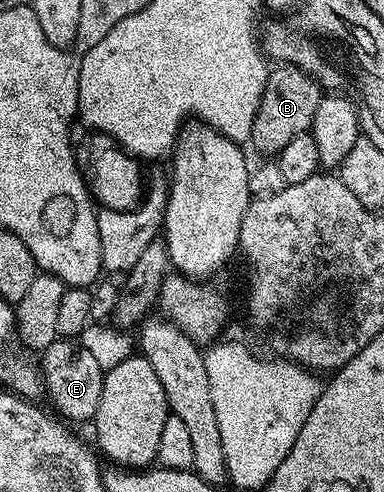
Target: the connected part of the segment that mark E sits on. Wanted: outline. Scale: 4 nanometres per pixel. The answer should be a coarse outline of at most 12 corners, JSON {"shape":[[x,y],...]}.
{"shape":[[80,339],[40,353],[52,411],[92,421],[106,369]]}

